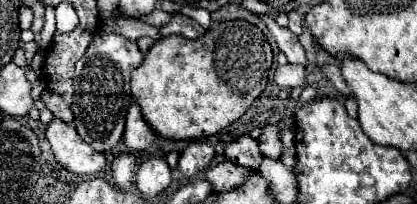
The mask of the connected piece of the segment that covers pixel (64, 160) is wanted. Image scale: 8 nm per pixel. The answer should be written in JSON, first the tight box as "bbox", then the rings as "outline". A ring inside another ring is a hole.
{"bbox":[46,119,106,173],"outline":[[[52,119],[46,129],[46,139],[52,145],[56,161],[72,173],[96,173],[106,165],[104,153],[98,153],[84,143],[74,125]]]}

